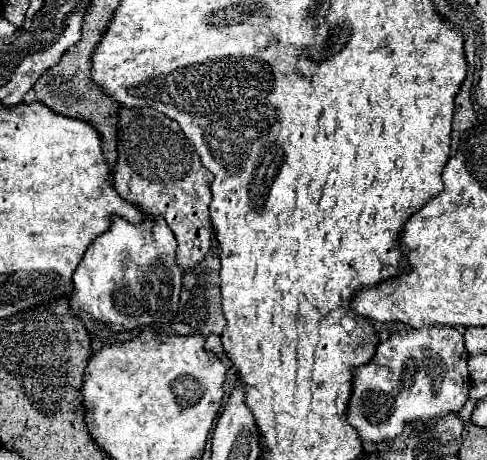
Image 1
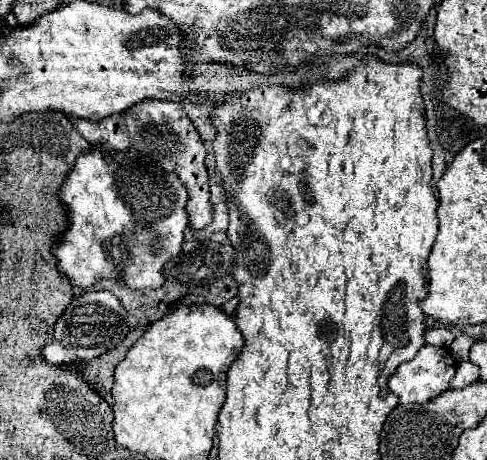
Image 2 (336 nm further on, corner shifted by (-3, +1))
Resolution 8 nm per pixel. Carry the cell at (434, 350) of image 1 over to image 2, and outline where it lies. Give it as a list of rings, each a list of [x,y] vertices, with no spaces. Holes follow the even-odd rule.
[[[425,345],[423,349],[419,349],[415,359],[399,365],[397,373],[389,379],[389,389],[399,397],[399,401],[403,405],[427,403],[449,389],[449,381],[453,379],[455,369],[457,369],[457,361],[453,361],[453,357],[447,353],[447,349],[441,349],[441,347],[437,349],[433,345]]]

